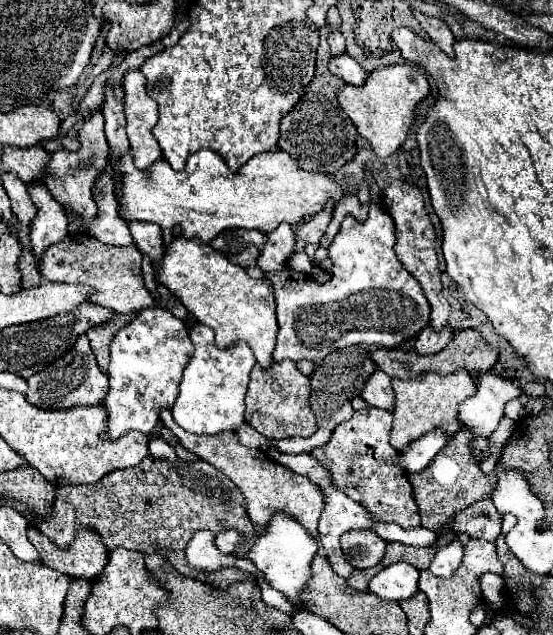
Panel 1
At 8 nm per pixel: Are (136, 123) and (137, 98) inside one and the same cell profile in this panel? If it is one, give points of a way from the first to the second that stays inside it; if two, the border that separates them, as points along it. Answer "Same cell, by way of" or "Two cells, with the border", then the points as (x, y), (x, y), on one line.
Same cell, by way of (130, 112)

